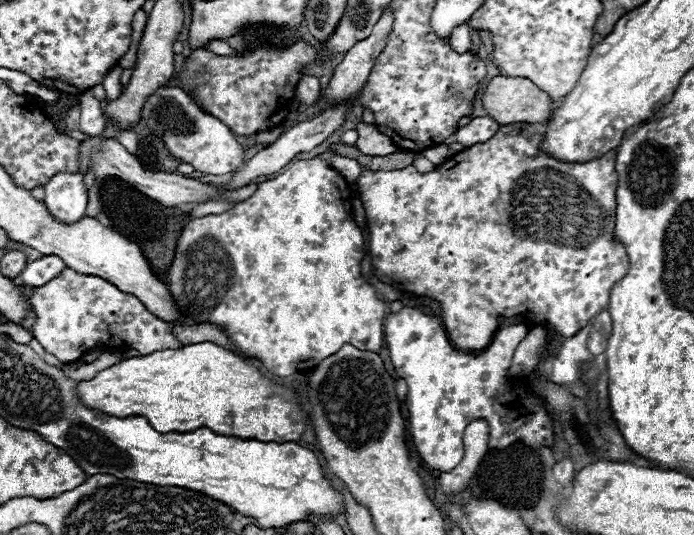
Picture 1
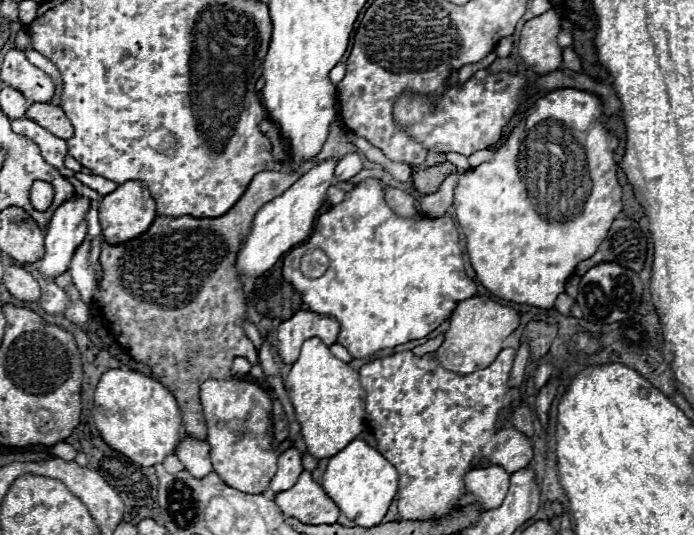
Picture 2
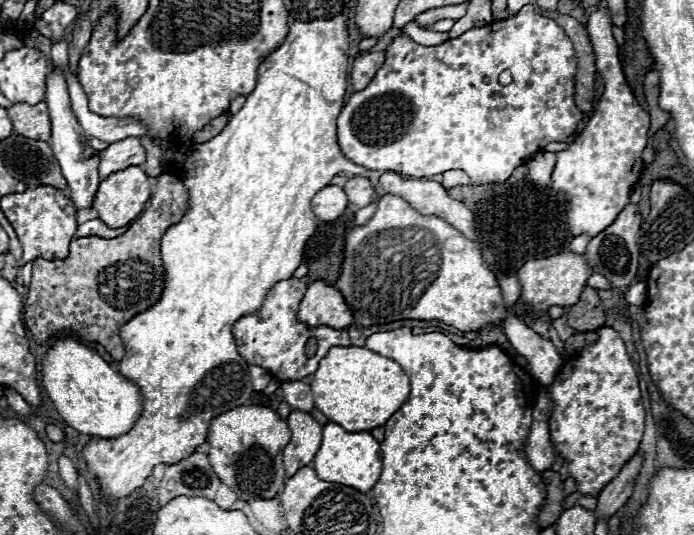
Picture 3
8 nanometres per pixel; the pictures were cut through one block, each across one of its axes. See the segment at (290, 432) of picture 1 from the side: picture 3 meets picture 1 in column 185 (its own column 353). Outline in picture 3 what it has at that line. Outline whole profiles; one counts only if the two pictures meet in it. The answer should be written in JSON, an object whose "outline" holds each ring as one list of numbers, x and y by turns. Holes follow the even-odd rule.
{"outline":[[334,346,320,362,320,368,312,380,316,408,334,424,340,424,348,432,372,430,384,426,386,420,402,408,410,396,410,378,402,372,400,364,390,358,378,356,368,348,358,346]]}

